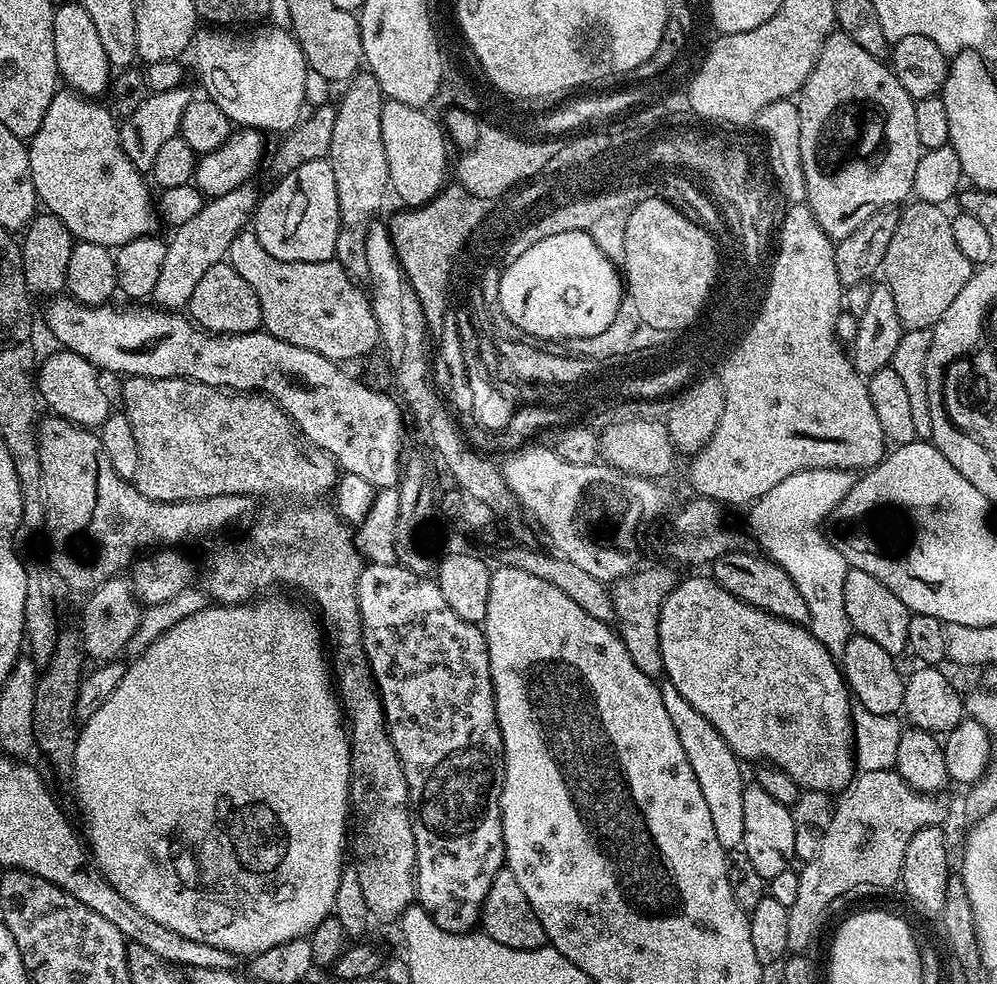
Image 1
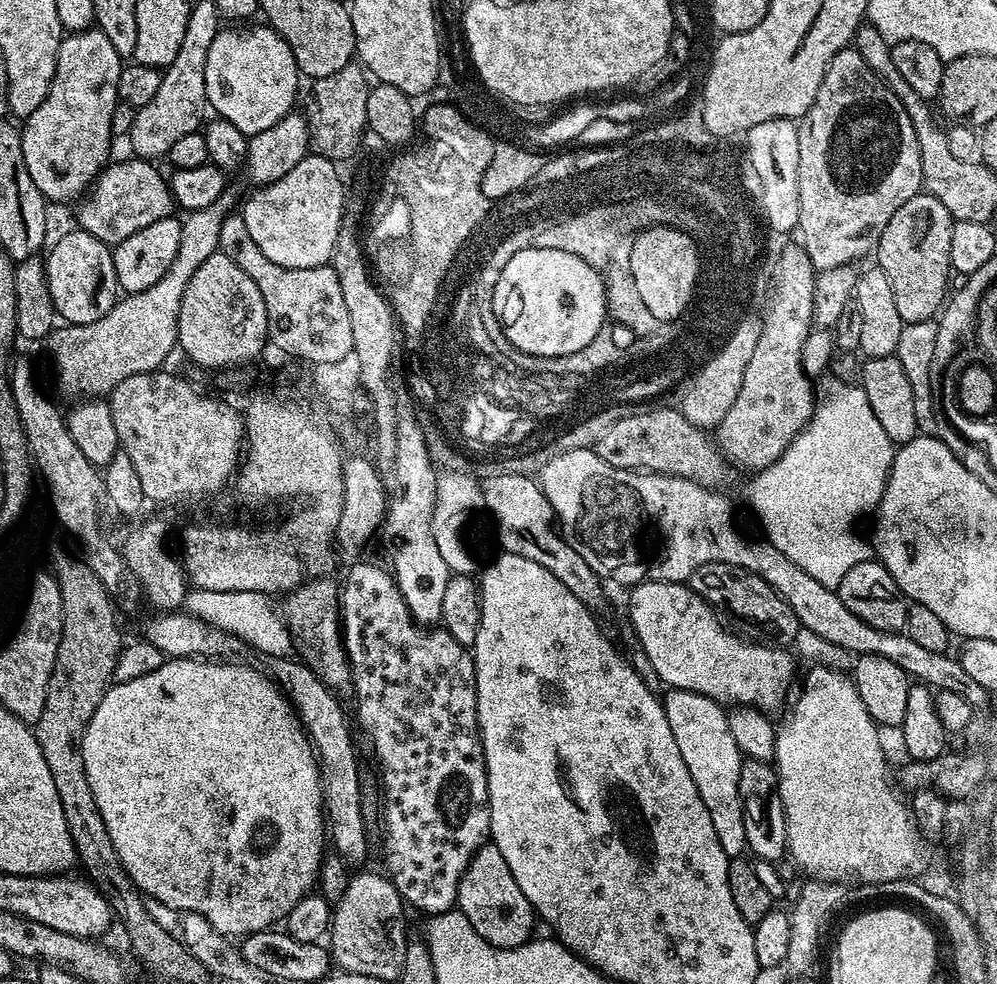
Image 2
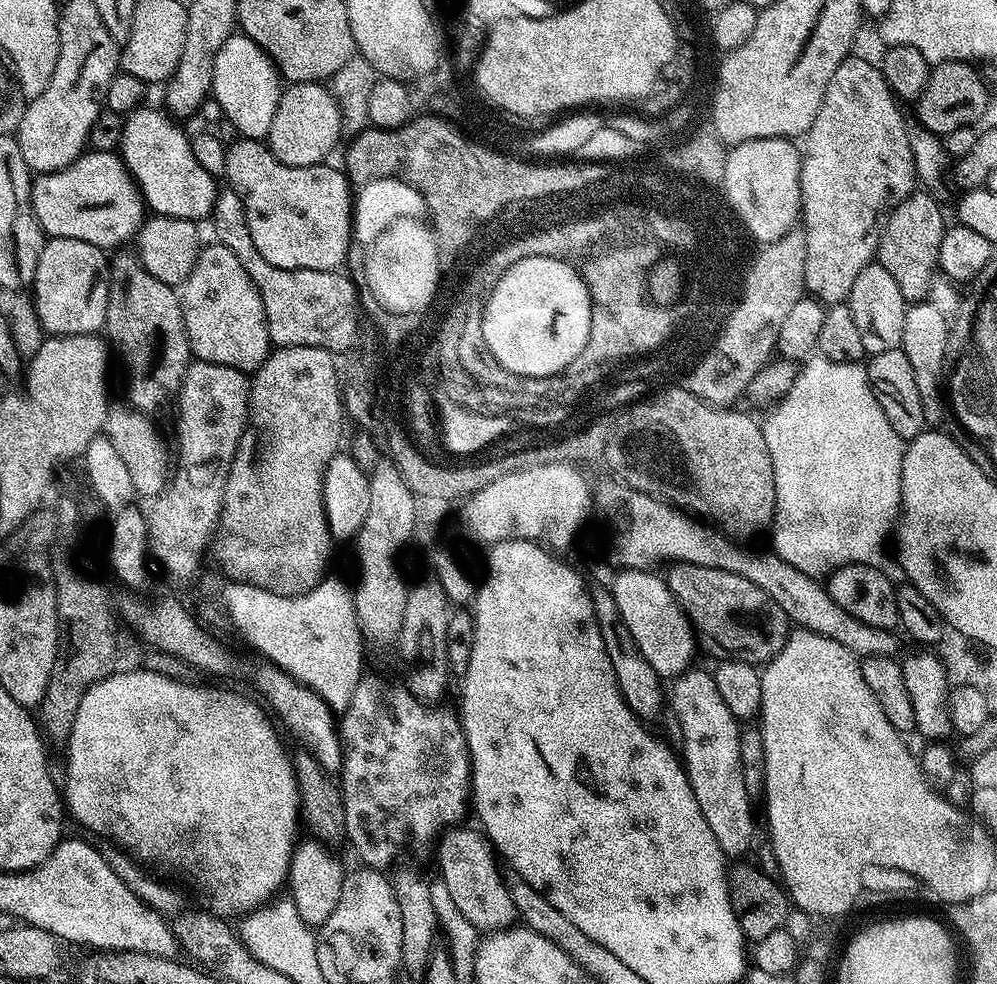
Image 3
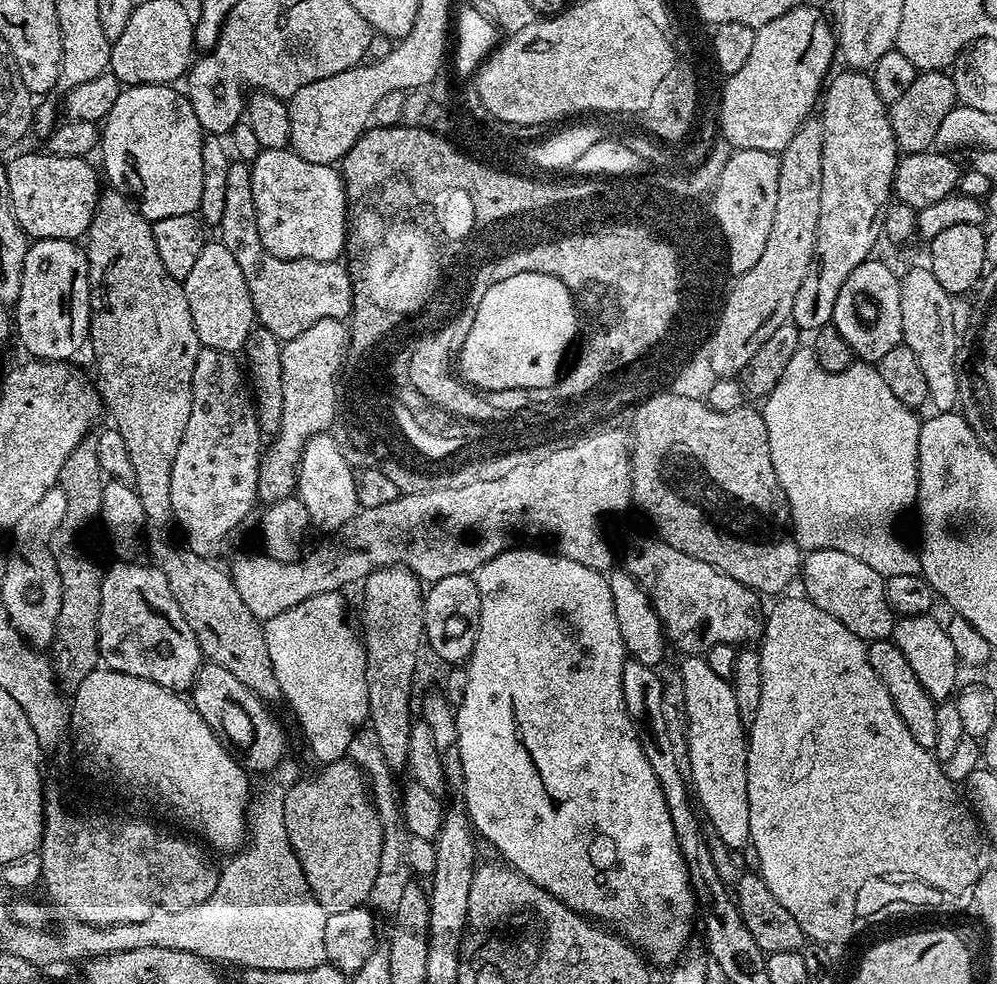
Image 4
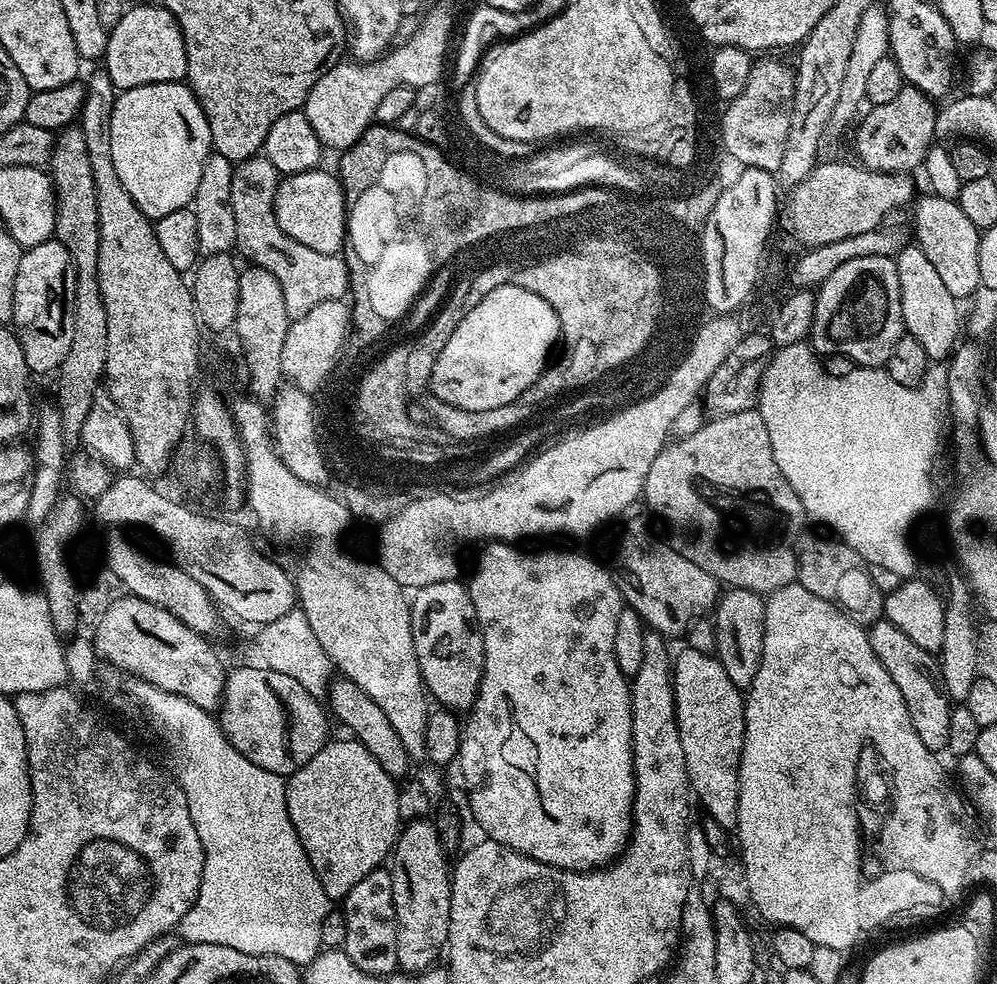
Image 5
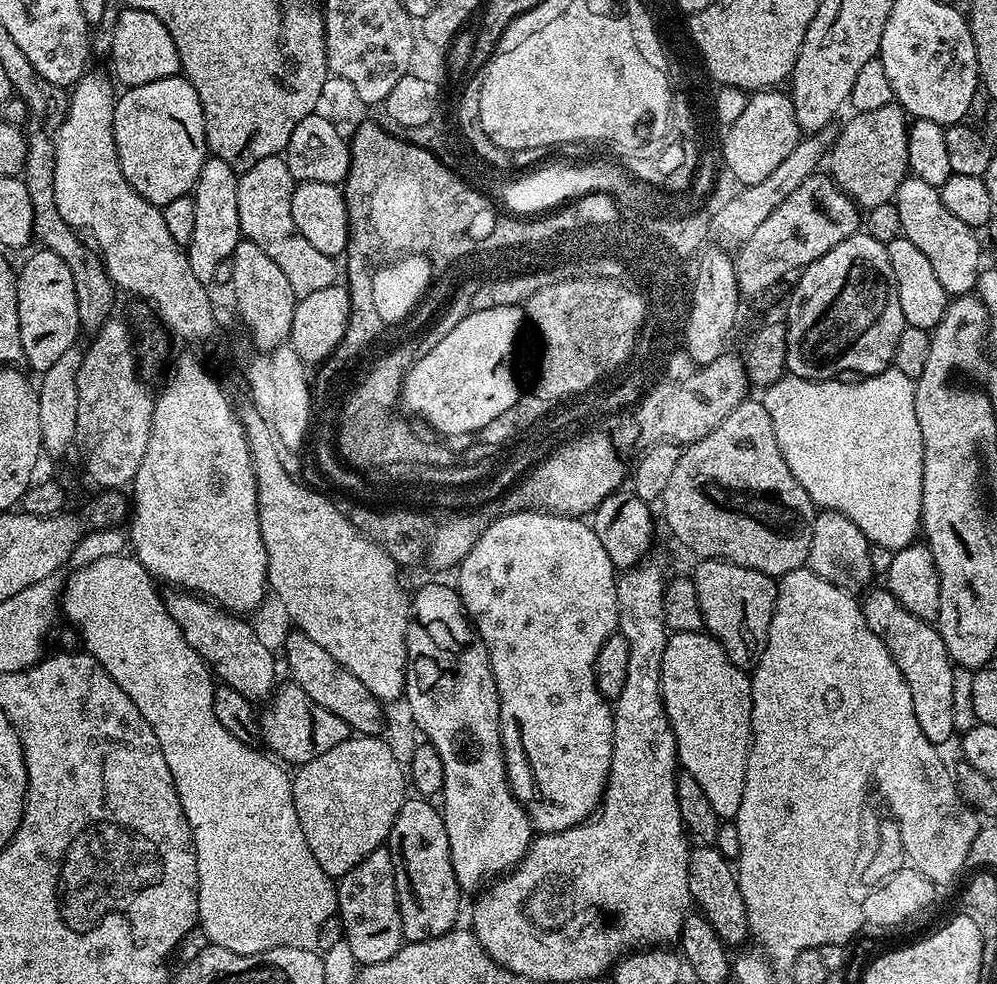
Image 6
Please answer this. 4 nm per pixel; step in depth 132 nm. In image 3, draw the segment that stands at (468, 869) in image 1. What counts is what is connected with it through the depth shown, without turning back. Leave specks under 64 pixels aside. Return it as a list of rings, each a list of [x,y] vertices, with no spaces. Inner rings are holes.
[[[364,674],[350,698],[349,706],[342,712],[338,720],[340,730],[340,743],[344,745],[344,765],[338,773],[338,785],[343,796],[345,806],[345,834],[347,843],[352,843],[356,856],[361,865],[377,870],[387,869],[387,864],[397,863],[396,855],[404,848],[407,840],[413,840],[416,844],[431,845],[445,830],[459,825],[464,815],[470,812],[470,793],[472,790],[472,760],[468,756],[468,743],[464,737],[464,727],[460,725],[460,717],[455,711],[444,706],[433,706],[431,703],[419,700],[407,687],[395,688],[387,684],[380,676]]]

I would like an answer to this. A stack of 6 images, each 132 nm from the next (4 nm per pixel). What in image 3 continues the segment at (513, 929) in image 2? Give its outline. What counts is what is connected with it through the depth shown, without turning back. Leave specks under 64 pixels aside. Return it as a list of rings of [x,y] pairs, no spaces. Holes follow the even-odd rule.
[[[456,826],[445,831],[435,845],[440,876],[444,879],[442,888],[450,894],[450,898],[454,898],[454,906],[462,910],[466,922],[473,924],[477,933],[499,932],[517,919],[516,907],[514,902],[510,902],[510,890],[504,881],[504,872],[496,865],[498,856],[488,837],[475,827],[464,827]]]

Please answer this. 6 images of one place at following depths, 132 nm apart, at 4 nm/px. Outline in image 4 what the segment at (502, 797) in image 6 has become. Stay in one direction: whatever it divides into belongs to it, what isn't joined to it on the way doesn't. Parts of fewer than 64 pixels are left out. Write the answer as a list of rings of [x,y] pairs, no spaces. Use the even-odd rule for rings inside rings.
[[[450,574],[450,578],[442,578],[441,580],[435,581],[431,585],[430,591],[427,593],[424,602],[424,639],[427,647],[432,647],[432,652],[440,660],[445,660],[448,666],[460,666],[465,663],[471,657],[472,651],[474,650],[474,642],[478,638],[478,630],[480,629],[480,591],[476,585],[475,579],[471,575],[459,576],[458,574]]]

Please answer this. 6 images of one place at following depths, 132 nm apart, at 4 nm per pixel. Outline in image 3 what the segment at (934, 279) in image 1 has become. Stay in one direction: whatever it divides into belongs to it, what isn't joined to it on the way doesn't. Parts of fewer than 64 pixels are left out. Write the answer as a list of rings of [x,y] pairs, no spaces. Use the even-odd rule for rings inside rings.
[[[916,190],[904,199],[888,216],[880,234],[876,260],[890,271],[898,283],[905,301],[923,301],[932,284],[932,278],[939,267],[941,240],[944,237],[946,221],[942,216],[937,197],[924,190]]]

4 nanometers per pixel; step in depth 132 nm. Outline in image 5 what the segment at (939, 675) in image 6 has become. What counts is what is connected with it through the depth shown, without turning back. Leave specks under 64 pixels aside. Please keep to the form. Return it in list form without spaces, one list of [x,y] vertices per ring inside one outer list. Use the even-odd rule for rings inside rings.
[[[879,619],[867,625],[870,650],[874,650],[874,658],[886,666],[886,674],[894,678],[894,686],[902,694],[902,702],[906,702],[906,710],[910,710],[910,722],[918,734],[918,738],[926,746],[926,750],[940,754],[946,749],[949,741],[950,720],[953,705],[944,691],[938,675],[938,660],[935,655],[922,646],[918,646],[894,622]]]

